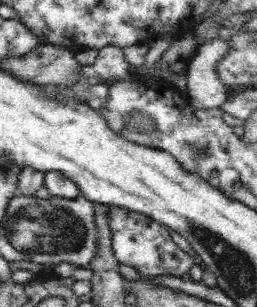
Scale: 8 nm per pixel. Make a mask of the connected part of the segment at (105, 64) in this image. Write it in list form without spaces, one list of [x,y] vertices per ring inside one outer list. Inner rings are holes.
[[[109,43],[98,51],[92,67],[98,79],[109,79],[109,77],[124,79],[133,69],[133,66],[126,60],[124,48],[114,43]]]

